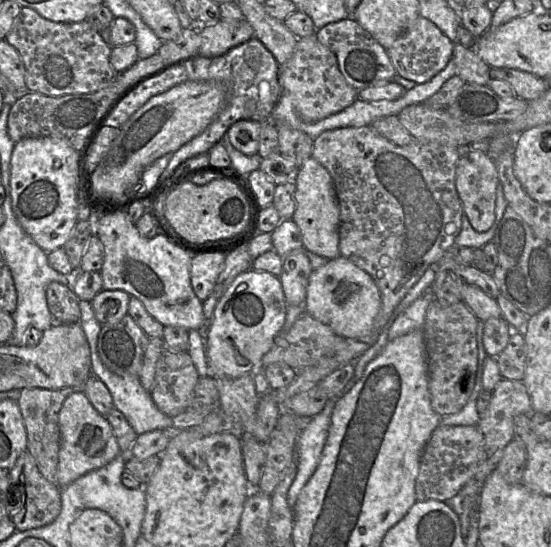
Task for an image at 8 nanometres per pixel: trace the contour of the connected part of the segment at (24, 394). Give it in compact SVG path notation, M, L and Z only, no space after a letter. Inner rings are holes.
M66 387L60 390L44 388L23 388L17 400L27 434L27 450L35 459L42 476L49 482L58 482L58 462L60 450L59 412L65 399L75 390Z

